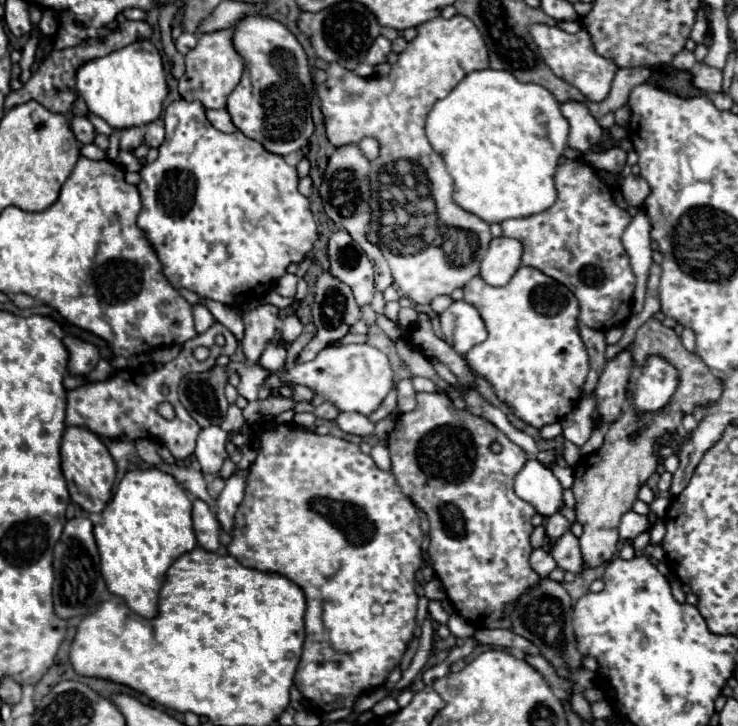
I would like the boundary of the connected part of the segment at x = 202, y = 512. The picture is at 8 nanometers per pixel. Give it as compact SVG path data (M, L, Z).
M194 500L192 506L194 506L192 520L194 520L194 532L198 538L198 544L208 552L216 552L220 546L220 540L218 540L220 524L218 524L214 512L202 500Z

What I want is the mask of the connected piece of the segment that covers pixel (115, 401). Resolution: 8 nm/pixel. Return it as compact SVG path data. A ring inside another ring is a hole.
M214 322L206 332L198 334L192 340L188 340L178 358L174 358L172 362L168 362L164 366L158 366L150 374L126 376L126 370L120 370L118 374L114 374L112 378L108 378L104 382L84 384L80 388L70 390L68 398L66 398L68 400L66 426L88 428L90 432L100 436L102 440L136 442L140 438L154 438L156 442L166 446L176 460L184 460L184 458L194 454L196 438L198 438L202 428L186 412L186 408L180 404L180 400L178 400L178 384L180 384L182 376L186 376L190 372L208 372L208 370L212 370L218 356L232 356L236 348L238 348L238 342L236 342L234 334L226 326L222 326L220 322ZM216 334L226 336L226 346L216 346L216 342L214 342ZM198 346L206 346L210 350L210 356L204 362L198 362L192 356L192 350L198 348ZM160 402L170 402L174 406L176 418L172 422L158 416L158 404Z

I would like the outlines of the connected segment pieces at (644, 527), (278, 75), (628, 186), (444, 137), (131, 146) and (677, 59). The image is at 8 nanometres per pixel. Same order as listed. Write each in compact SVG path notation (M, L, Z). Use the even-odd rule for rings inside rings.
M626 512L622 516L618 532L620 532L622 540L634 540L642 532L650 532L652 526L654 524L648 520L648 516L642 516L642 514L636 514L636 512Z
M246 16L234 28L232 42L246 60L242 80L228 96L226 106L236 128L280 156L302 148L314 132L310 116L312 76L304 48L284 24L266 16Z
M634 174L626 176L622 180L620 188L622 188L622 194L624 194L626 202L630 206L636 206L636 208L642 208L644 200L650 196L650 186L646 184L646 180L642 180L640 176L634 176Z
M492 68L468 74L446 98L434 104L426 118L426 136L454 178L454 202L488 224L532 216L554 204L554 172L566 150L568 130L560 104L546 88L522 84L510 72Z
M126 128L120 132L120 150L132 152L144 142L144 130L142 128Z
M690 50L678 52L678 54L674 56L674 60L672 60L672 66L678 68L678 70L692 70L694 64L696 64L696 58L694 58L694 54L692 54Z

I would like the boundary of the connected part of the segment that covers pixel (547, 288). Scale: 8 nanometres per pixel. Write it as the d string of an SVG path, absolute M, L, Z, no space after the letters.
M520 266L514 278L502 288L494 288L486 284L480 276L476 276L474 280L470 280L470 284L466 284L464 300L478 308L488 330L488 338L482 344L474 346L464 358L478 376L490 382L498 400L504 402L514 412L514 416L536 428L560 422L566 414L570 414L580 400L580 386L584 384L588 374L588 354L576 324L578 318L576 296L564 284L556 282L544 272Z

